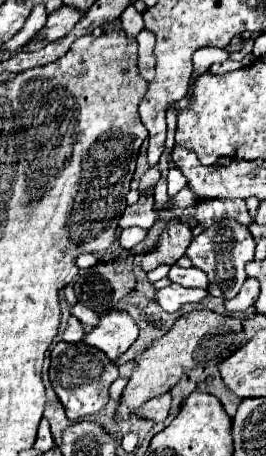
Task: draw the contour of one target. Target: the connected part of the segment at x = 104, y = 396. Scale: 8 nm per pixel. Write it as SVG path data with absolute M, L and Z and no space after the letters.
M60 342L52 348L52 366L50 366L50 382L60 402L66 408L66 416L70 420L80 420L82 416L96 414L110 400L110 384L118 378L118 368L114 362L106 358L106 354L94 346L84 342L66 344Z

